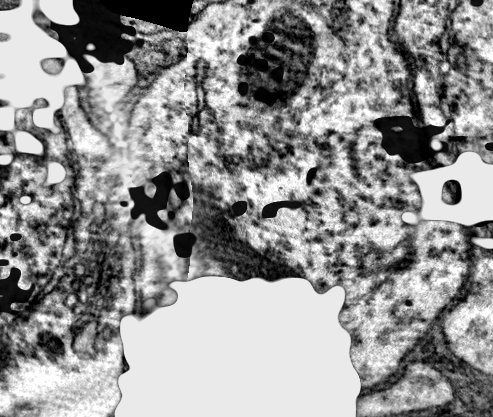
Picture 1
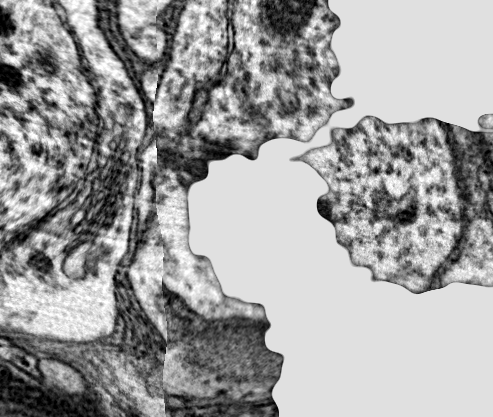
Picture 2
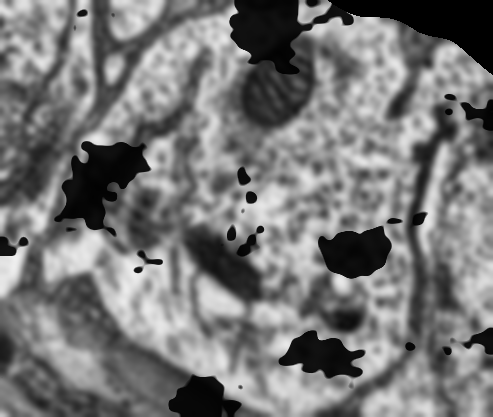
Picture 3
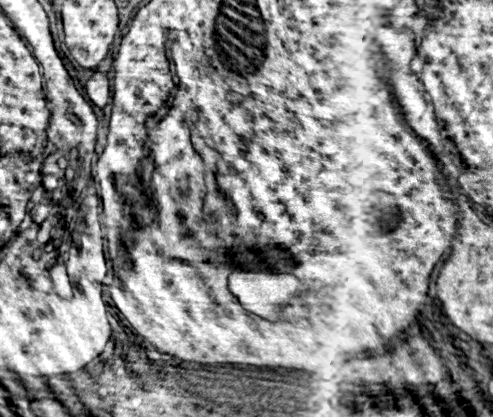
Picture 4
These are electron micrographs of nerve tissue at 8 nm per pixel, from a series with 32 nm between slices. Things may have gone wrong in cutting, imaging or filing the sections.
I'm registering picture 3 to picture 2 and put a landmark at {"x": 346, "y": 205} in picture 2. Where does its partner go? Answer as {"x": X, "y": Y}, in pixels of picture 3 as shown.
{"x": 278, "y": 283}

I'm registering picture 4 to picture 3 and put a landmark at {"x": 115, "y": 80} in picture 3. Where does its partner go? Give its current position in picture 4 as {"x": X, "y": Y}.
{"x": 105, "y": 99}

